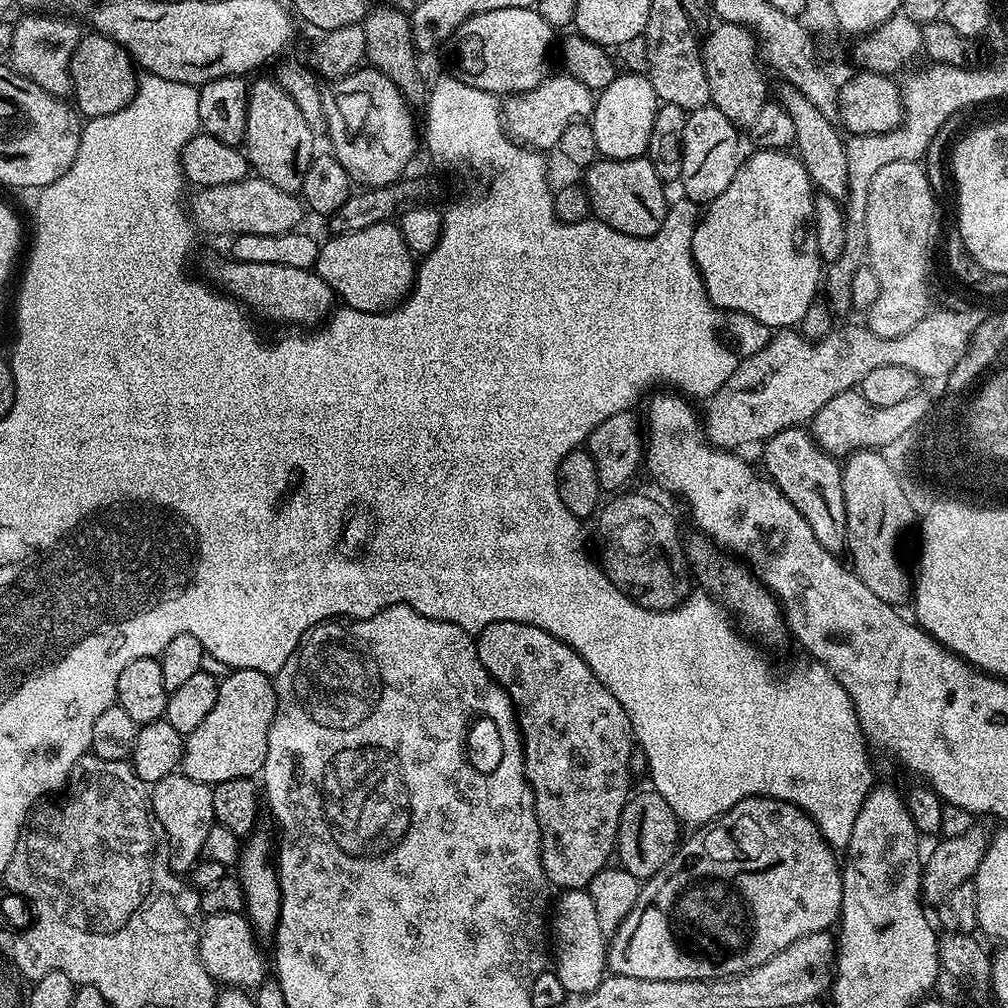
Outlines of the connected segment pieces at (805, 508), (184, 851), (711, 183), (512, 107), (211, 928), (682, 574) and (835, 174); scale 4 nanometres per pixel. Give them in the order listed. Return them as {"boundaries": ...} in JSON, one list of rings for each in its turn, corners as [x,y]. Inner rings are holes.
{"boundaries":[[[[797,426],[787,428],[774,434],[769,440],[763,441],[764,468],[769,480],[777,484],[780,491],[798,511],[810,522],[816,537],[832,552],[839,553],[840,547],[845,547],[848,538],[848,522],[846,502],[844,501],[844,473],[837,457],[827,453],[820,447],[819,441],[812,435],[807,427]]],[[[173,774],[162,778],[157,784],[151,785],[150,795],[154,814],[158,818],[158,822],[162,822],[162,830],[166,830],[168,835],[168,847],[172,853],[172,868],[181,874],[191,873],[192,867],[201,859],[206,834],[210,834],[213,824],[216,823],[212,788],[202,782],[194,782],[194,778],[189,776]]],[[[699,108],[688,114],[682,150],[682,174],[678,181],[679,187],[684,187],[683,195],[687,199],[707,206],[726,190],[726,186],[730,186],[730,182],[734,182],[736,171],[742,163],[740,136],[736,132],[739,132],[737,125],[732,124],[730,118],[726,118],[726,114],[717,108]]],[[[549,74],[534,90],[526,90],[509,95],[502,104],[504,126],[509,136],[517,144],[523,144],[532,150],[555,149],[562,138],[562,130],[576,120],[592,115],[594,103],[593,89],[587,88],[578,78],[567,74]]],[[[216,913],[205,915],[202,920],[200,938],[200,961],[206,966],[213,980],[224,986],[235,986],[245,990],[255,990],[265,983],[270,972],[270,964],[264,961],[261,941],[252,930],[252,921],[247,915],[236,913]]],[[[632,492],[619,493],[599,511],[598,536],[601,568],[612,584],[627,592],[636,604],[648,609],[676,608],[692,590],[683,539],[667,508],[656,499]]],[[[784,86],[778,103],[788,112],[796,131],[795,149],[804,161],[804,168],[812,177],[812,183],[821,193],[843,201],[848,195],[848,167],[846,166],[845,137],[840,137],[839,127],[827,120],[818,107],[814,106],[798,89]]]]}

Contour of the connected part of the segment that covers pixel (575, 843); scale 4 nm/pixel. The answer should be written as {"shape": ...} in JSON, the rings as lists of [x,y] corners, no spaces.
{"shape":[[[513,620],[494,622],[480,631],[475,637],[475,641],[478,658],[482,662],[482,666],[504,687],[505,692],[512,700],[513,708],[516,710],[516,722],[524,741],[524,774],[532,788],[532,797],[536,799],[536,817],[540,827],[540,861],[544,867],[544,876],[549,885],[556,890],[587,889],[589,882],[594,878],[594,874],[598,874],[603,868],[609,867],[611,860],[608,859],[613,859],[616,850],[616,835],[620,825],[620,812],[630,798],[628,787],[631,786],[632,779],[634,779],[632,770],[634,737],[630,718],[626,714],[626,710],[622,710],[618,698],[614,698],[614,694],[610,694],[607,686],[597,678],[594,670],[590,670],[590,666],[580,655],[566,642],[562,642],[556,636],[551,636],[549,632],[538,626],[514,622]]]}

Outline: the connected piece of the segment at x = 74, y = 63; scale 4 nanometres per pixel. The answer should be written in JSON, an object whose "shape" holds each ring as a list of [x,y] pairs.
{"shape":[[[81,35],[70,62],[71,95],[76,96],[75,107],[88,118],[114,114],[122,110],[122,106],[126,106],[136,97],[138,79],[137,65],[121,44],[115,44],[108,36],[92,35]]]}

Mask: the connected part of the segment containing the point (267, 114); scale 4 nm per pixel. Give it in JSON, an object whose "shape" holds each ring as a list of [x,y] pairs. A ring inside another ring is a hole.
{"shape":[[[275,78],[251,81],[242,148],[255,175],[278,186],[278,190],[299,193],[307,168],[317,155],[316,144],[318,137],[310,130],[310,126],[306,126],[302,110],[298,110],[294,98],[290,98],[290,94],[282,90]]]}

